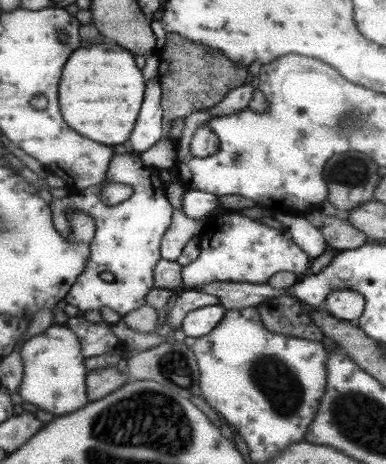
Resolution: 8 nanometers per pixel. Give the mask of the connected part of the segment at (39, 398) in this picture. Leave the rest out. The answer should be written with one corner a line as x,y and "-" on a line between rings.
54,324
44,333
32,336
26,341
20,350
20,355
22,356
24,377
19,388
19,394
26,402
30,402
30,404
34,404
46,412
52,412
56,416
76,412
78,408
85,407
89,403
88,388
86,387
88,367
85,365
81,342
74,331
69,330
64,325

